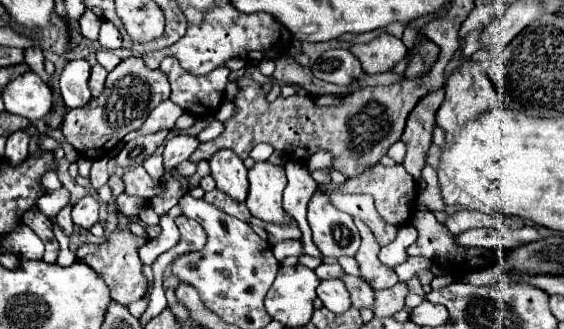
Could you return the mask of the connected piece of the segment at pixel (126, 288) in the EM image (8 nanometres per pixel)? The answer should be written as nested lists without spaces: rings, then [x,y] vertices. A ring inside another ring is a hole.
[[[114,231],[106,244],[83,244],[77,250],[77,260],[89,264],[99,276],[101,280],[109,286],[111,290],[111,298],[123,306],[137,302],[145,296],[147,292],[147,278],[143,276],[143,262],[139,260],[138,249],[149,240],[149,236],[136,236],[127,231]],[[114,245],[116,248],[111,248]]]

